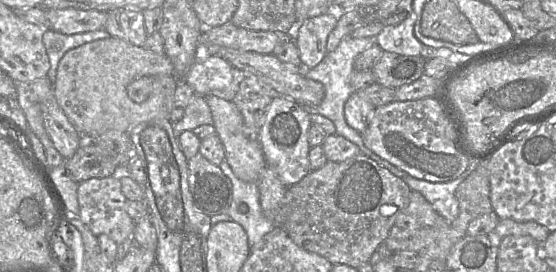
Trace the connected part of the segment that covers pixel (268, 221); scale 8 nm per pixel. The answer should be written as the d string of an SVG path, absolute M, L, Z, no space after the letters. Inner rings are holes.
M226 160L220 163L219 168L232 186L232 202L226 214L244 228L251 248L275 228L274 220L262 211L256 183L236 177Z

